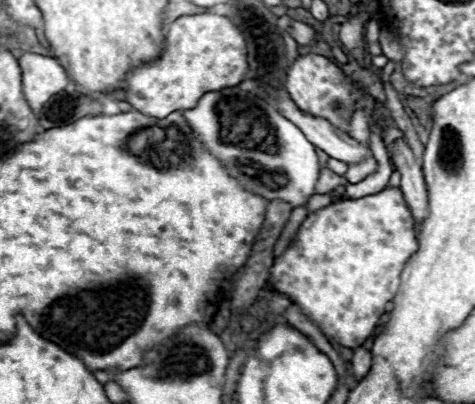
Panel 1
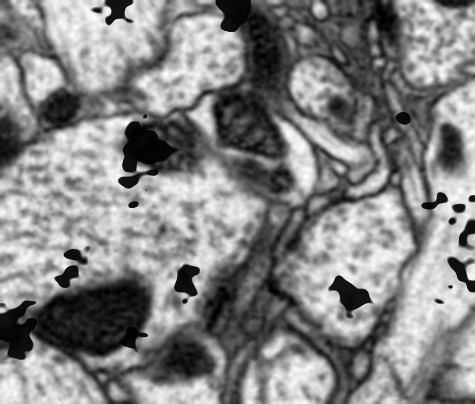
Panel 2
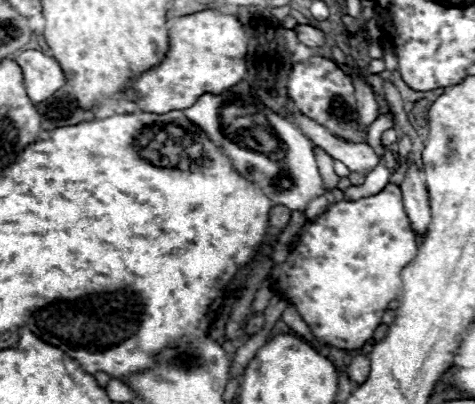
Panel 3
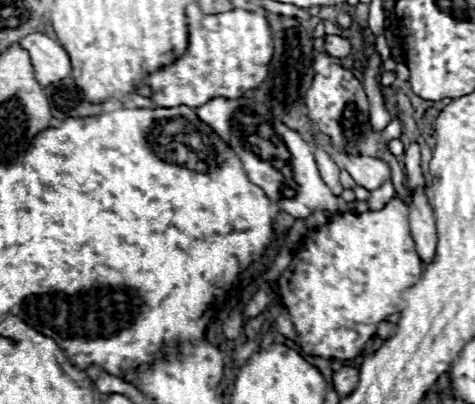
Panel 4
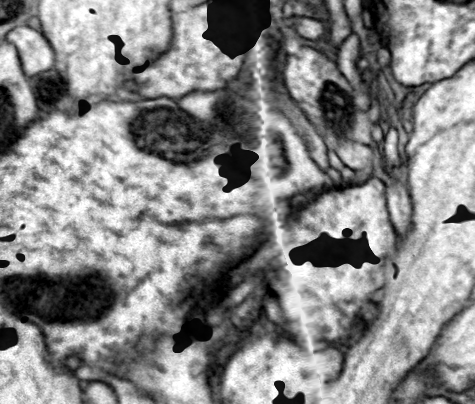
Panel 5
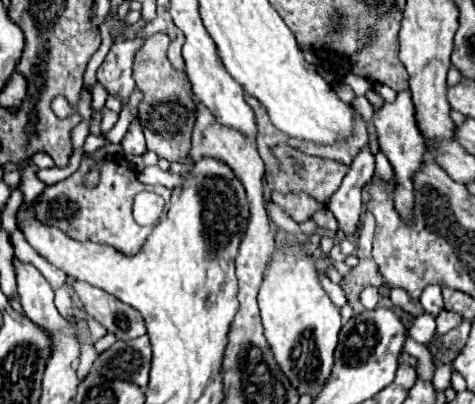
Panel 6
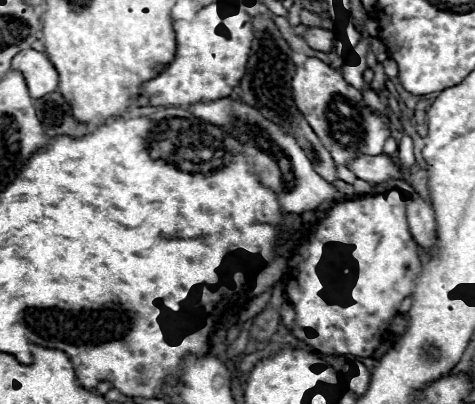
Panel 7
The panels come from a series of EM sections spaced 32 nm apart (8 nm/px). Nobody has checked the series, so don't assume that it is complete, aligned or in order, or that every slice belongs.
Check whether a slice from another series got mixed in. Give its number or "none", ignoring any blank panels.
6

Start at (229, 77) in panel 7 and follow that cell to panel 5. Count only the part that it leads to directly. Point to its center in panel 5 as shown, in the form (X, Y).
(208, 47)

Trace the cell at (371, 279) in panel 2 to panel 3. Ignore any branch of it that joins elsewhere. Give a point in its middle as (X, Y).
(348, 265)

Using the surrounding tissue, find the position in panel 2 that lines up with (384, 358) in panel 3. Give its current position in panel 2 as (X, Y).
(384, 358)

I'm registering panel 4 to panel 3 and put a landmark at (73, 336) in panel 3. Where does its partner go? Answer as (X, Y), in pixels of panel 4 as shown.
(67, 326)

